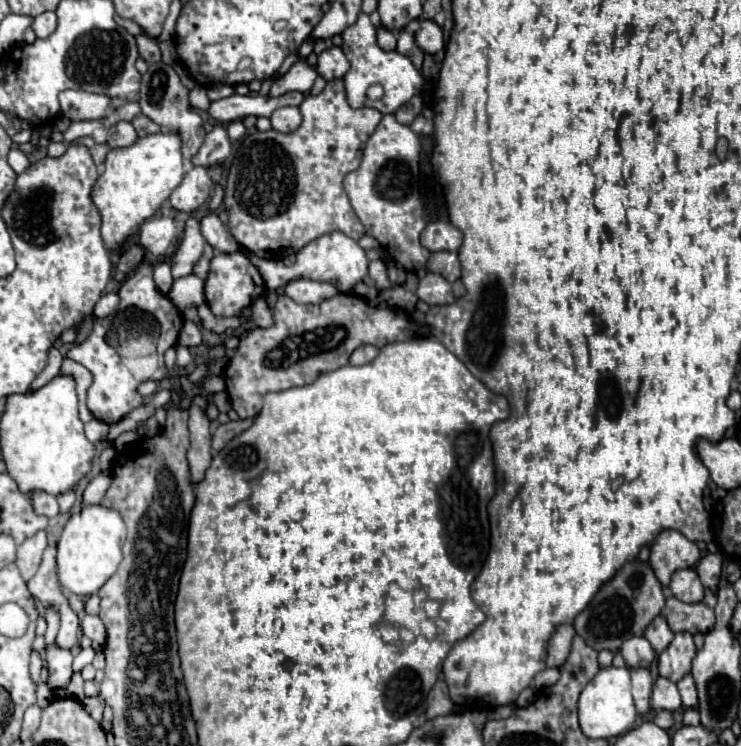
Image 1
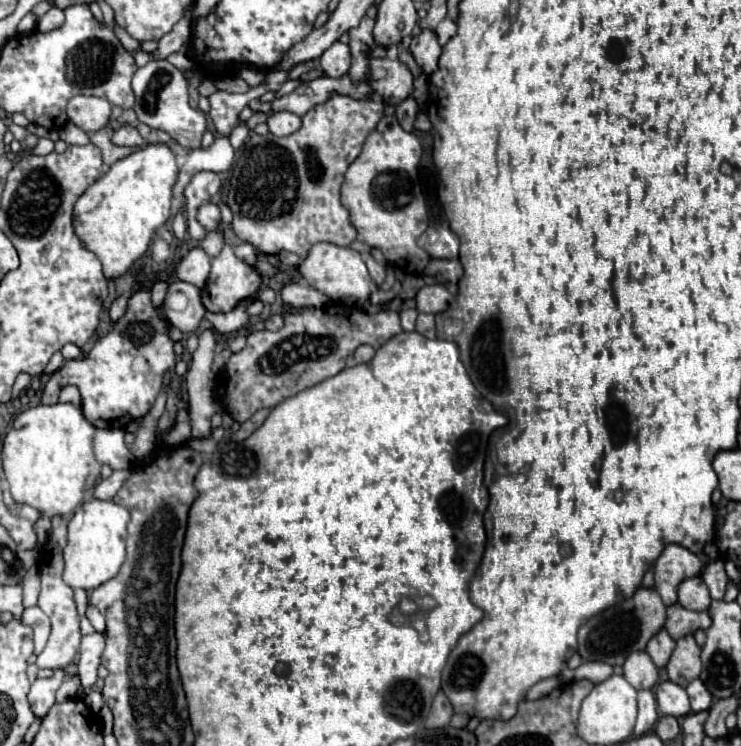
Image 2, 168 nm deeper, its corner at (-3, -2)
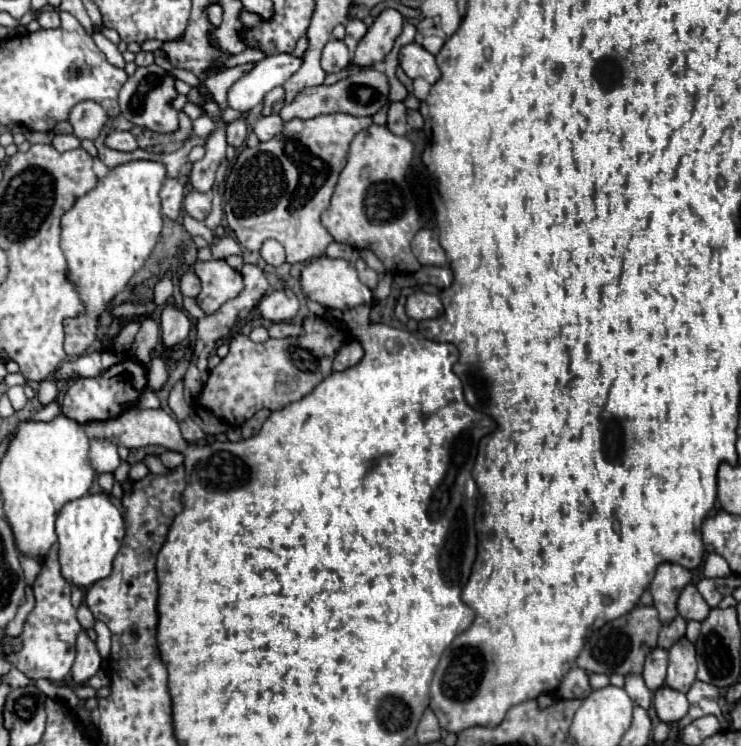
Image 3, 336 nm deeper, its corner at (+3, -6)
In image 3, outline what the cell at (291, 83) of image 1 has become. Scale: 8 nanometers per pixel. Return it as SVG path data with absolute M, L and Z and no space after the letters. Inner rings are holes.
M237 120L237 122L231 122L225 130L227 134L227 146L233 146L233 148L241 148L245 144L245 136L247 136L247 124L245 120Z

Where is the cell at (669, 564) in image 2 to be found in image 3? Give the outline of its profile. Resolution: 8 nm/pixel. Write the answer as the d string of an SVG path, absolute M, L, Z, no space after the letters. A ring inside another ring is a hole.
M661 564L653 582L649 584L649 592L653 596L653 606L659 610L661 624L673 622L677 616L677 598L681 590L691 582L691 572L679 564Z

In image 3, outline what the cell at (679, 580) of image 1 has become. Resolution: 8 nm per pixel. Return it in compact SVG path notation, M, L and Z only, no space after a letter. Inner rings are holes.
M689 584L683 588L681 596L679 596L679 602L677 602L677 610L679 610L679 616L683 616L687 622L689 620L705 620L705 616L709 616L709 604L705 604L703 596L697 592L697 586L695 584Z

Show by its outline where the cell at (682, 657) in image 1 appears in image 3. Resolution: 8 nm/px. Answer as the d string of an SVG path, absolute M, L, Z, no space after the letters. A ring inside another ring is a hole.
M681 638L669 650L669 670L667 670L667 686L687 692L695 682L697 674L697 660L695 660L695 646Z

